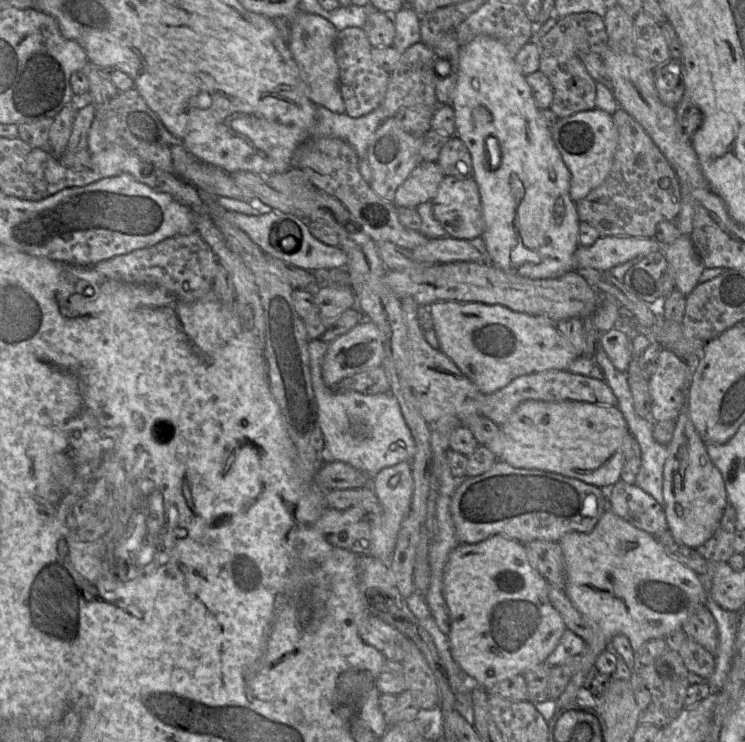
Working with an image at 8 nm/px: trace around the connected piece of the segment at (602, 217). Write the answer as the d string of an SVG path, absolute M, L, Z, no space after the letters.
M618 109L612 117L618 131L618 146L613 165L602 184L575 203L578 217L580 222L587 222L594 227L599 237L652 238L655 236L657 225L661 221L674 221L676 219L681 205L680 183L673 167L634 118L623 109Z

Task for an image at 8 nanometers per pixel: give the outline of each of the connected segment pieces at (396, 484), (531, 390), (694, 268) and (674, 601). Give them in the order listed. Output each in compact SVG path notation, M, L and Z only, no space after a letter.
M404 461L394 466L383 468L370 483L376 496L382 504L381 515L374 517L371 523L373 544L366 556L375 557L384 563L389 563L394 553L398 534L403 520L411 511L411 502L414 492L412 462Z
M544 370L525 374L513 379L496 392L484 395L481 414L499 426L504 424L513 411L526 400L540 401L581 401L606 406L617 406L618 401L611 388L602 379L594 379L568 370Z
M682 235L672 244L663 247L663 255L673 272L675 289L686 297L698 284L706 267L699 259L689 236Z
M606 509L591 532L570 532L559 541L559 544L565 563L564 592L586 617L593 631L592 639L587 642L582 654L581 669L571 677L568 686L556 700L558 706L565 706L574 703L577 691L583 687L588 673L595 667L597 657L603 651L611 649L613 637L625 635L637 654L647 641L666 638L674 630L682 628L695 609L706 605L707 597L701 579L694 571L672 557L654 536L623 520L610 509Z

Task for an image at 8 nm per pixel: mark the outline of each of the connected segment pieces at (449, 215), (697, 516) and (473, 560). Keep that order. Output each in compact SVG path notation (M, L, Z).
M445 176L431 200L434 217L456 239L474 239L483 233L479 189L474 178Z
M687 404L675 421L674 434L668 445L663 497L668 530L678 543L695 549L714 535L728 504L721 473L712 463L706 444L690 420Z
M492 535L486 540L475 544L460 543L451 551L443 573L443 594L450 618L450 631L447 636L453 659L467 675L474 679L477 685L489 689L500 681L515 675L522 675L528 670L543 664L547 657L555 650L567 627L561 614L554 608L549 600L549 585L547 580L530 564L525 544L505 536Z

